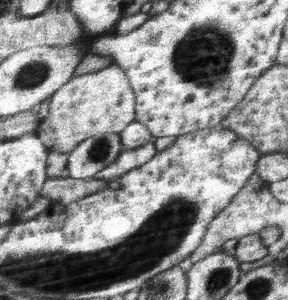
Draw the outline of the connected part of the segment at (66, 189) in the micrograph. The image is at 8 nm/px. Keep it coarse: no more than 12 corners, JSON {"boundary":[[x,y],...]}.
{"boundary":[[49,178],[43,195],[63,205],[103,191],[103,179]]}

